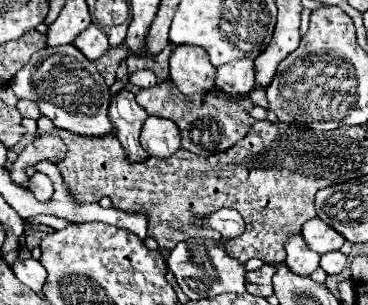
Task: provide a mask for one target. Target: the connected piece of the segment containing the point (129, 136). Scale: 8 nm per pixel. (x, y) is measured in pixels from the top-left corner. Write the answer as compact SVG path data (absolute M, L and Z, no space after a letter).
M122 90L112 98L110 118L116 126L116 138L128 154L130 162L142 162L148 158L146 150L140 146L140 130L144 120L148 118L146 110L136 104L136 98Z

